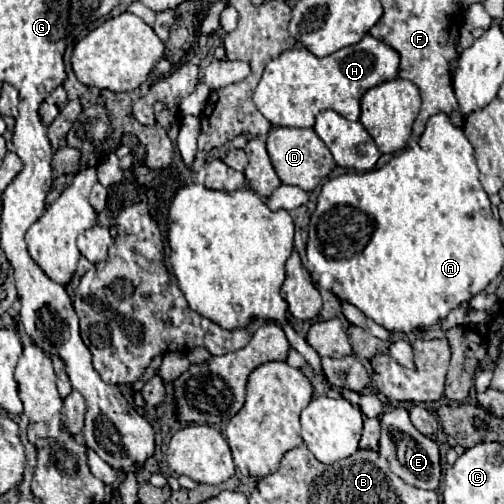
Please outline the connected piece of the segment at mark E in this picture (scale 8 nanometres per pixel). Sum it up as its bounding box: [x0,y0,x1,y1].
[378,408,442,490]

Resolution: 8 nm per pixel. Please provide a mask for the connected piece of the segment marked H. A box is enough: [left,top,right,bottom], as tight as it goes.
[254,34,400,128]

